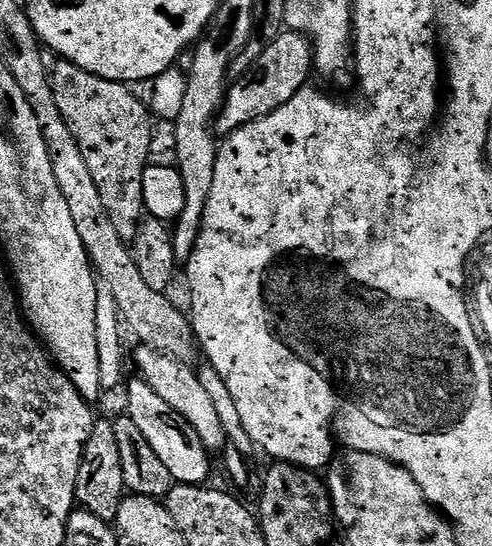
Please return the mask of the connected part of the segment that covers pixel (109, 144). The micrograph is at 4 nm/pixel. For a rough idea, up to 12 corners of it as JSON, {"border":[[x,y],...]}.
{"border":[[50,69],[106,215],[135,241],[153,114],[125,82]]}

